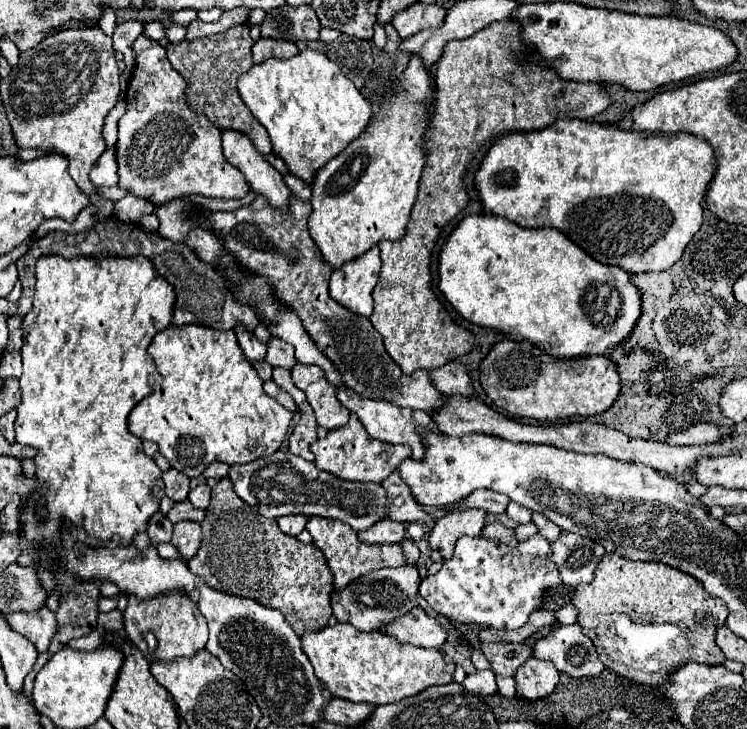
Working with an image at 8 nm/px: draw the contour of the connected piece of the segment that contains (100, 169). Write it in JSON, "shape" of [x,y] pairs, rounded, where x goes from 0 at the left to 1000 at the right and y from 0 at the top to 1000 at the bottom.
{"shape":[[[153,203],[142,206],[131,222],[126,225],[126,230],[120,233],[120,250],[129,258],[137,255],[155,255],[158,252],[158,239],[155,239],[155,209]]]}

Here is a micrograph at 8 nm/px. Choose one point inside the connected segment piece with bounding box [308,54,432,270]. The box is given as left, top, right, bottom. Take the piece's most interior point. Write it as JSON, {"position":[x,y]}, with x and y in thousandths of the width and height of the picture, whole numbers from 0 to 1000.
{"position":[487,267]}

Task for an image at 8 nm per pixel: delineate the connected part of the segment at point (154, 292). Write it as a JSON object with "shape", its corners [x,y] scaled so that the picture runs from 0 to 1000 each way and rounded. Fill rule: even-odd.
{"shape":[[[54,351],[54,357],[48,359],[48,403],[46,403],[46,417],[43,425],[32,433],[32,475],[29,475],[29,499],[32,499],[32,513],[27,519],[27,535],[29,535],[29,551],[21,560],[24,562],[24,573],[21,573],[21,606],[43,612],[51,617],[51,626],[46,628],[51,647],[48,653],[54,658],[62,661],[62,669],[67,675],[46,675],[43,683],[37,686],[37,691],[32,694],[32,727],[37,730],[35,738],[46,743],[46,768],[54,774],[51,779],[51,790],[59,807],[72,809],[72,804],[80,807],[80,812],[86,815],[99,798],[104,798],[99,790],[88,787],[86,782],[86,763],[83,763],[83,752],[80,752],[80,719],[83,713],[94,713],[96,716],[96,733],[102,735],[104,746],[118,746],[118,749],[139,749],[139,752],[155,752],[155,749],[171,749],[177,746],[177,735],[185,727],[195,727],[195,719],[201,713],[201,708],[212,700],[214,686],[220,683],[220,661],[217,661],[217,647],[209,642],[209,636],[195,628],[193,617],[190,617],[190,604],[182,601],[179,595],[171,593],[171,568],[174,562],[198,540],[212,538],[212,524],[209,524],[209,499],[203,494],[203,488],[198,486],[198,475],[203,469],[203,464],[209,461],[209,455],[225,450],[230,444],[230,412],[236,409],[236,403],[230,401],[230,392],[225,390],[225,384],[214,384],[214,379],[209,379],[209,368],[203,368],[203,357],[193,357],[193,351],[179,351],[179,354],[163,354],[163,351],[145,351],[139,357],[134,354],[112,354],[104,351],[102,357],[86,357],[83,351]]]}

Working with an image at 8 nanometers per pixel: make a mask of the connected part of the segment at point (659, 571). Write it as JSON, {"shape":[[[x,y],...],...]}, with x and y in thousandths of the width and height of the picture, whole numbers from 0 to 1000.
{"shape":[[[811,760],[790,801],[771,804],[766,829],[776,837],[774,853],[784,872],[795,881],[803,905],[811,916],[867,941],[892,941],[905,916],[918,908],[934,908],[945,914],[964,914],[972,903],[956,881],[959,864],[972,853],[972,829],[961,820],[950,820],[942,804],[905,779],[884,771],[846,771],[827,760]]]}

